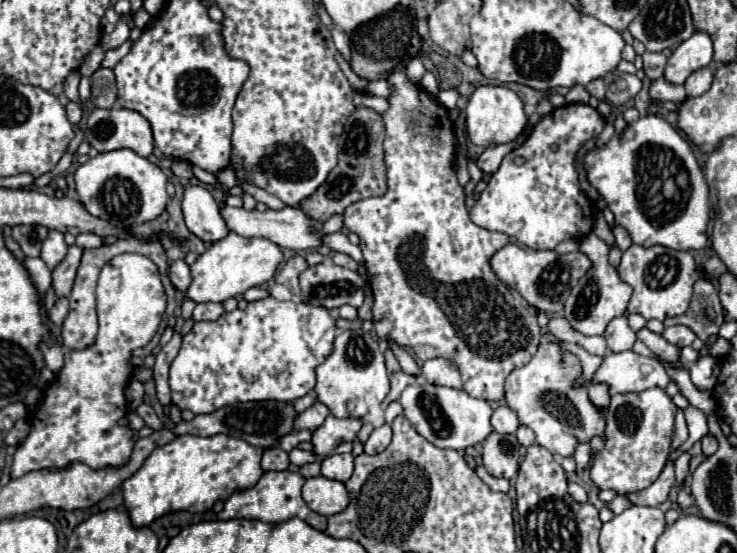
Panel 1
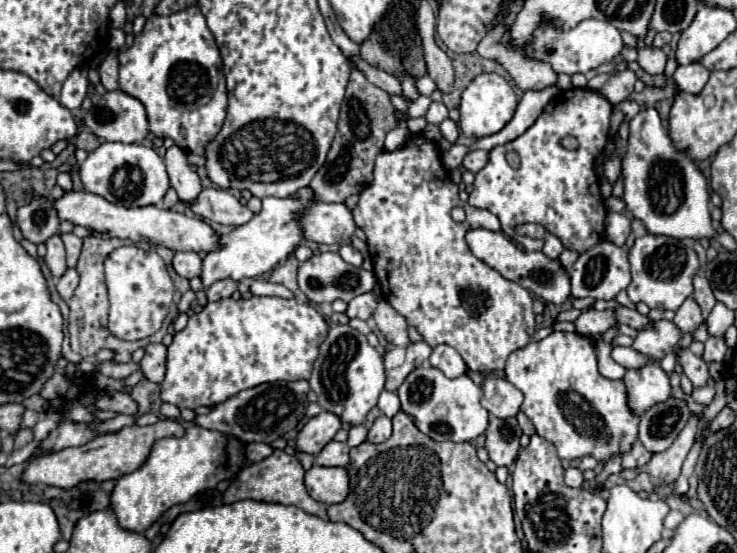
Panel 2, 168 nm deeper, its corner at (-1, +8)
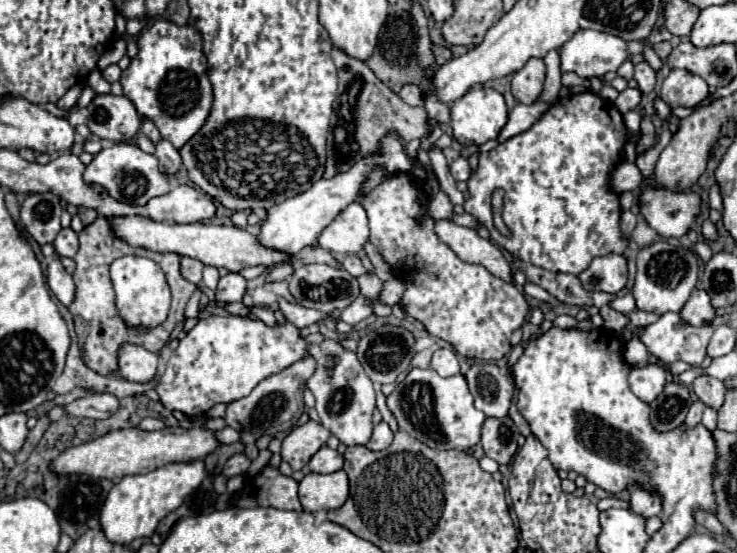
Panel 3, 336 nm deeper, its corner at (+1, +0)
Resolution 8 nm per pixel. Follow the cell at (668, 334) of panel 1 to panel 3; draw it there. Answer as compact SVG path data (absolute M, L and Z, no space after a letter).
M695 290L687 304L681 310L681 316L685 322L693 326L703 326L715 318L715 308L711 304L711 298L703 290Z

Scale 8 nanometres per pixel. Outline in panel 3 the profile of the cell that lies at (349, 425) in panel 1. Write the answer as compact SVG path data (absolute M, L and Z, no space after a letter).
M309 420L303 426L293 428L281 442L281 458L293 468L301 470L311 456L327 442L329 430L313 420Z

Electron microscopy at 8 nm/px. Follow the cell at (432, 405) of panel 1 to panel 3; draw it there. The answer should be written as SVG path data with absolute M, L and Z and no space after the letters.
M413 368L407 378L387 396L387 408L393 412L393 416L399 422L399 428L407 434L411 434L413 438L417 438L419 442L427 444L429 448L437 448L437 450L469 450L471 446L475 446L481 438L481 426L485 422L485 414L479 412L473 406L473 396L467 388L467 380L463 374L455 374L449 378L439 376L433 368Z

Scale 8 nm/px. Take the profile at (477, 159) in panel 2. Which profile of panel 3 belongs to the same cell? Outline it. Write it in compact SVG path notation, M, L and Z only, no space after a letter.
M457 158L457 160L449 166L449 172L451 172L451 176L455 178L455 182L459 182L459 180L469 180L469 174L471 174L469 162L467 162L465 158Z

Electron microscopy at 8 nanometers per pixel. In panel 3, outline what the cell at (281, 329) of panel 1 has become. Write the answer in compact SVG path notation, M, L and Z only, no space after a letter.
M211 314L209 318L199 320L199 324L193 330L189 330L187 336L179 342L177 350L173 350L155 390L165 408L179 410L187 416L201 416L219 402L229 404L233 400L247 396L263 378L281 372L283 368L305 358L307 354L309 354L307 342L301 338L299 328L295 328L291 322L285 322L283 326L277 324L271 328L271 326L263 324L259 318L233 316L233 314L229 314L229 316Z

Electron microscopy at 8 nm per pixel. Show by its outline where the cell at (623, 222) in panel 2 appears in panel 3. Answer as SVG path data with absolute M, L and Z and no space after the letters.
M631 210L623 212L623 216L621 216L621 230L623 230L623 234L625 234L627 238L631 236L631 232L633 232L633 228L635 228L635 224L637 224L637 216L635 216Z

